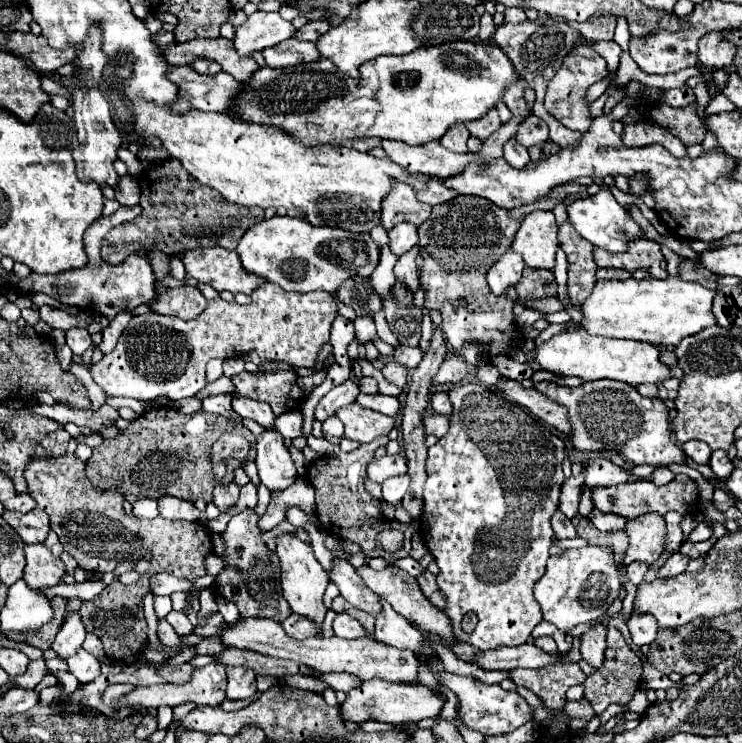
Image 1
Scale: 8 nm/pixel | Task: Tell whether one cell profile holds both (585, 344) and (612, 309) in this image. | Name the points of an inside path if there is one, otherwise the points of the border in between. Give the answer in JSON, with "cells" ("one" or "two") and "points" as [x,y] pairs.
{"cells":"two","points":[[579,328],[582,328],[586,333],[588,333],[588,335],[611,337],[616,339],[647,341],[649,344],[654,344],[658,346]]}

